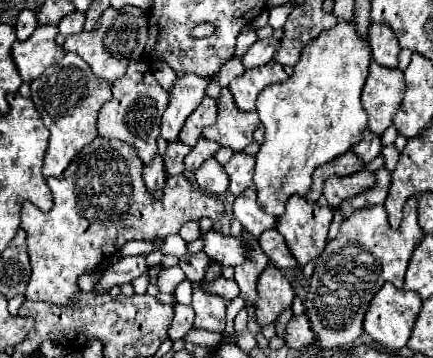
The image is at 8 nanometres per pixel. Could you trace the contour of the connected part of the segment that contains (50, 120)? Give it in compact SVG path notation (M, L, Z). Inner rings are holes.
M67 53L59 63L53 63L31 83L33 103L41 113L45 127L51 131L49 147L43 163L43 175L61 175L71 159L97 137L95 119L105 101L111 99L111 87L105 79L93 75L91 67L75 53Z

